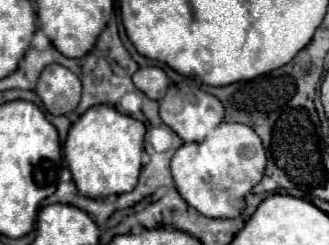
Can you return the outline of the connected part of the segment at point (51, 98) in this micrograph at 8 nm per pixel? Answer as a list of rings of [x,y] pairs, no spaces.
[[[60,64],[46,66],[36,86],[36,94],[42,98],[46,110],[54,116],[62,116],[76,110],[76,106],[80,104],[80,92],[80,78]]]

